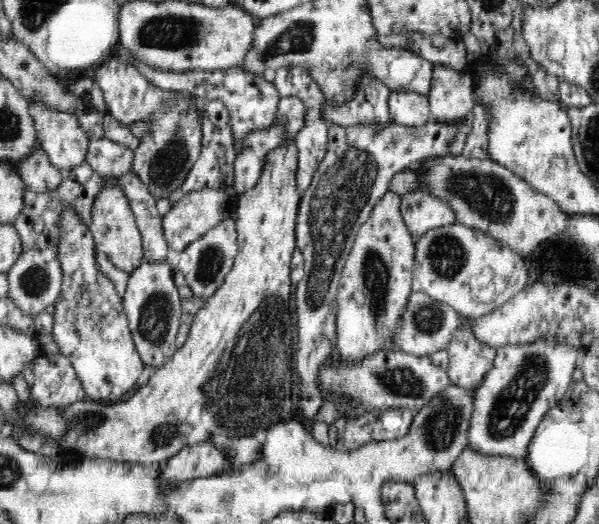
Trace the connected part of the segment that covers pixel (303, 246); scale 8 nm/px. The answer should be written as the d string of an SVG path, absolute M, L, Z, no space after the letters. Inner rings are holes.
M378 120L353 122L350 125L329 123L326 154L314 173L311 185L301 194L296 217L296 248L304 256L304 277L297 283L296 317L298 317L298 341L293 357L293 365L300 377L300 399L298 413L304 419L316 419L324 403L319 390L319 369L333 358L338 347L338 332L336 331L337 296L341 271L351 247L353 246L359 228L370 218L372 209L389 191L390 180L396 173L420 164L428 157L444 157L445 154L455 156L463 154L466 136L470 133L471 121L464 121L458 127L440 125L428 121L424 127L404 127L394 122L380 124Z

